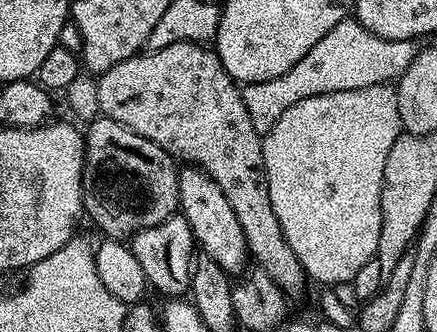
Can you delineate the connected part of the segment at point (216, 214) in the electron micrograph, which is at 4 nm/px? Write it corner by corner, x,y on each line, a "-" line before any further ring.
185,165
178,176
179,211
190,224
193,241
202,249
201,253
216,262
228,275
241,273
246,267
250,255
246,244
245,232
238,216
231,208
229,200
222,193
222,188
206,176
199,166

